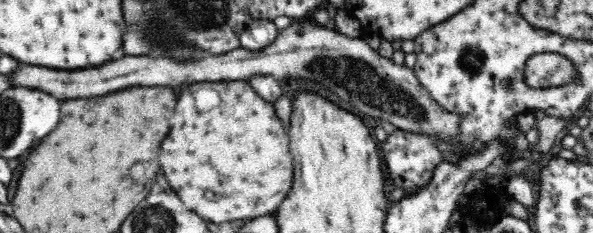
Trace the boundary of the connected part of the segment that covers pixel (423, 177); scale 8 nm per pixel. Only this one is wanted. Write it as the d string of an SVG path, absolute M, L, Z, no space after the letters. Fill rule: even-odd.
M400 130L388 135L387 140L381 144L382 158L384 158L386 168L388 168L388 172L390 172L398 187L414 192L414 190L423 189L430 182L434 168L439 162L444 161L442 152L434 146L438 142L441 142L441 140L428 139L424 135Z

